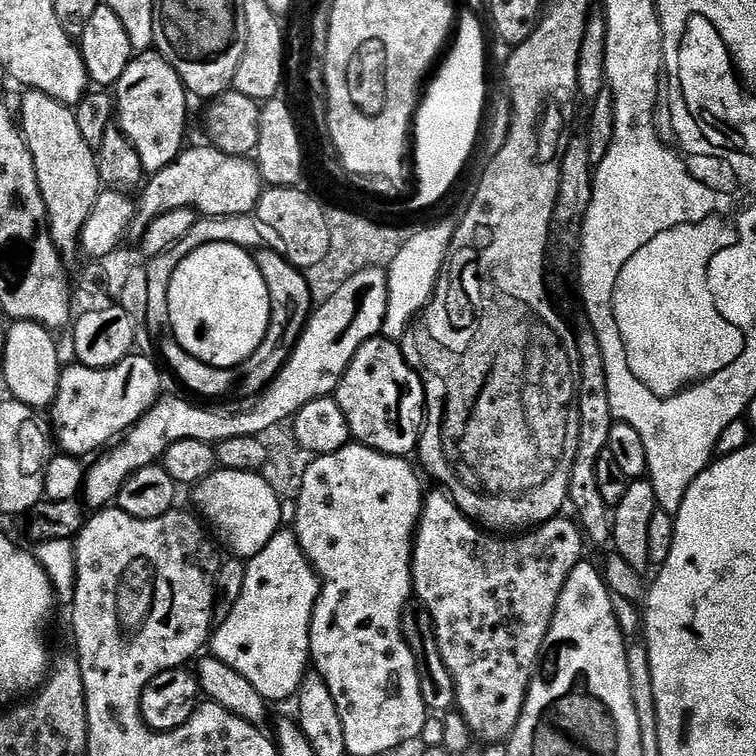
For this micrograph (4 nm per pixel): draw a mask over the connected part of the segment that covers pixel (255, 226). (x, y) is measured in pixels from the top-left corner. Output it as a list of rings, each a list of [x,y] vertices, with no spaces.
[[[253,215],[202,216],[199,217],[181,242],[176,242],[170,250],[151,257],[145,265],[148,276],[148,310],[146,326],[155,342],[169,341],[172,335],[172,323],[169,318],[169,286],[174,270],[194,250],[208,244],[230,244],[245,250],[259,249],[265,243],[260,226]]]

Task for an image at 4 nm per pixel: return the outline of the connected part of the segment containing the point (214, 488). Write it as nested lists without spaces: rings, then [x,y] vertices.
[[[220,468],[195,485],[195,511],[207,521],[210,528],[212,523],[211,531],[220,535],[219,543],[224,543],[236,556],[251,558],[258,555],[266,542],[270,542],[270,538],[274,538],[274,534],[281,531],[280,496],[272,489],[271,482],[263,480],[264,478],[258,472]]]

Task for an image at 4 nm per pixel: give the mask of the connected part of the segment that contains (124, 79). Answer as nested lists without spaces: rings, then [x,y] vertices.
[[[159,52],[133,55],[120,80],[114,85],[114,116],[125,136],[136,145],[145,169],[157,170],[180,155],[184,127],[188,124],[189,93],[180,76]]]

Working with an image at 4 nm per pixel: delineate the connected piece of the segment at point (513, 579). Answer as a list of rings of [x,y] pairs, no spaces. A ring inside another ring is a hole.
[[[436,490],[440,492],[428,492],[424,497],[424,502],[420,510],[420,519],[418,521],[418,547],[414,552],[414,596],[422,605],[422,608],[428,612],[432,619],[432,628],[435,632],[437,650],[440,651],[442,662],[449,672],[453,686],[455,688],[455,707],[464,716],[468,723],[469,730],[473,737],[481,736],[489,745],[499,745],[511,737],[512,731],[516,729],[516,723],[522,712],[522,706],[526,702],[528,688],[533,682],[538,672],[538,665],[542,660],[544,650],[544,639],[550,628],[550,622],[554,616],[554,610],[558,604],[558,598],[562,592],[562,586],[574,570],[576,564],[581,563],[586,545],[586,537],[577,521],[569,518],[557,518],[548,520],[523,534],[493,534],[477,526],[473,521],[464,515],[463,510],[452,501],[452,497],[447,491]]]

